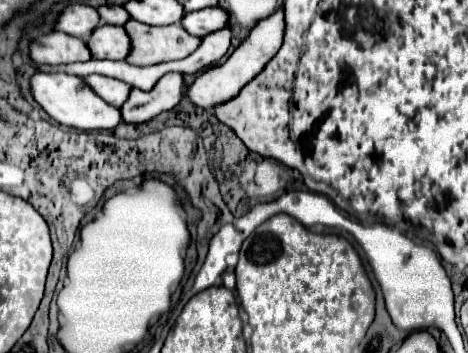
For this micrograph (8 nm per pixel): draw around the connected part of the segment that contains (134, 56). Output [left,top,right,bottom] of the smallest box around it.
[124,20,200,66]

